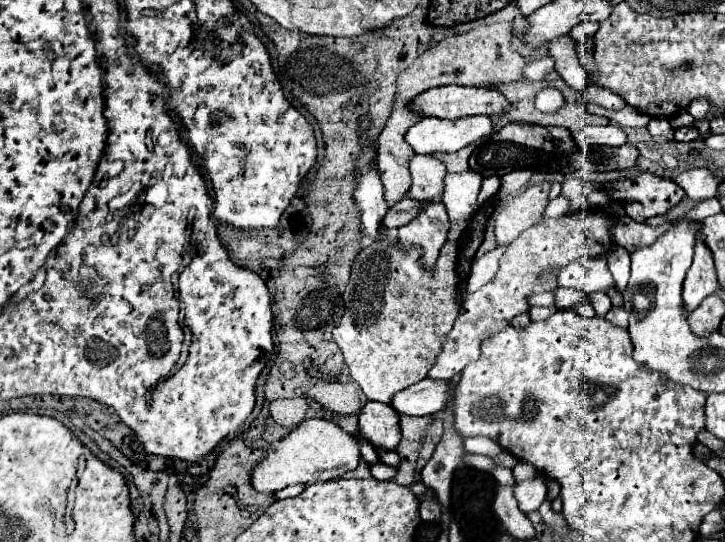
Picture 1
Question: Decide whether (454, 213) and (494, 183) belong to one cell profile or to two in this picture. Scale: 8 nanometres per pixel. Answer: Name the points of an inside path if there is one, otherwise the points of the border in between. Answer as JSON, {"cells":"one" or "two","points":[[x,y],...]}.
{"cells":"two","points":[[477,210],[477,198],[479,196],[482,182],[484,181],[484,177]]}

